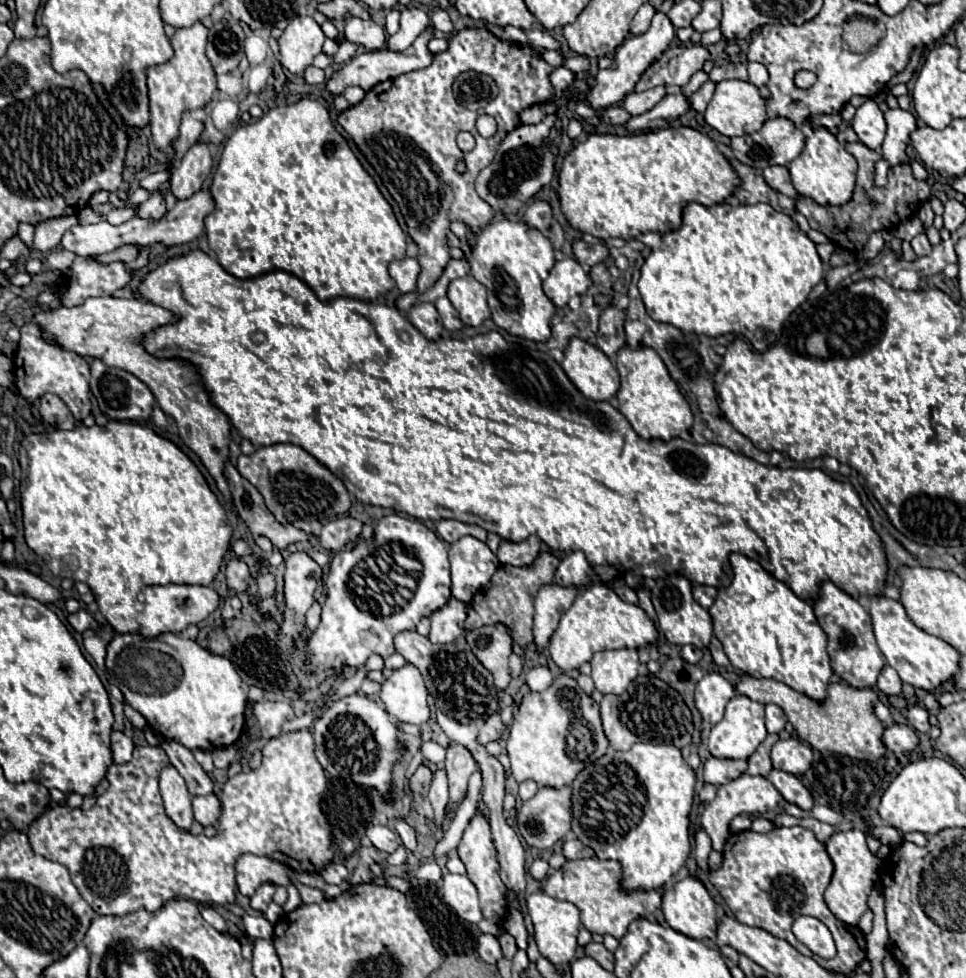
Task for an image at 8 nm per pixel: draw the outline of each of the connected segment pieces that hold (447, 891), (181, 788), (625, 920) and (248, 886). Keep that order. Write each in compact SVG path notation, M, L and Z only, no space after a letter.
M446 873L442 877L444 883L444 901L464 919L470 923L480 923L482 913L478 905L478 891L474 889L474 883L466 875L452 875Z
M166 767L160 775L160 793L164 801L166 815L176 823L178 829L190 831L190 825L194 821L192 817L192 805L190 805L190 793L186 789L184 779L174 767Z
M596 857L590 859L576 859L576 861L568 861L552 871L546 879L544 879L544 893L552 899L558 901L568 901L574 903L580 909L580 919L584 923L584 927L590 933L598 933L598 935L612 935L616 939L626 935L626 929L630 925L630 921L634 919L648 919L654 923L664 923L662 919L662 911L660 911L660 891L634 891L634 893L626 893L620 887L620 865L616 861L600 861Z
M244 853L236 861L236 887L246 897L250 897L262 881L270 881L276 885L288 885L292 877L294 875L288 871L288 867L268 857Z

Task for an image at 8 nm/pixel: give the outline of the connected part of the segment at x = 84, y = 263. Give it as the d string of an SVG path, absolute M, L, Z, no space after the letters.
M76 257L70 267L66 291L62 293L62 305L74 307L88 297L112 295L116 289L124 287L130 277L124 263L100 265L88 257Z

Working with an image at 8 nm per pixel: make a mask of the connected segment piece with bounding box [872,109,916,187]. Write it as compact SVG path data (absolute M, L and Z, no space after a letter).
M888 109L886 117L886 137L880 147L880 161L876 163L874 183L882 187L888 181L888 171L896 165L910 165L910 157L906 155L910 133L916 129L916 117L904 109Z

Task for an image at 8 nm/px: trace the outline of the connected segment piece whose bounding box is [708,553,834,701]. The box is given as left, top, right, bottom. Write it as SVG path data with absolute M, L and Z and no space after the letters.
M730 553L730 565L734 573L732 583L718 589L718 595L708 609L712 617L714 637L722 643L730 663L742 673L782 681L792 689L798 689L800 693L810 693L810 697L818 697L818 701L822 701L822 697L826 697L826 685L830 683L834 671L830 669L830 659L826 653L826 633L822 633L820 625L816 623L812 605L796 597L788 585L764 571L758 561L748 559L742 553Z

